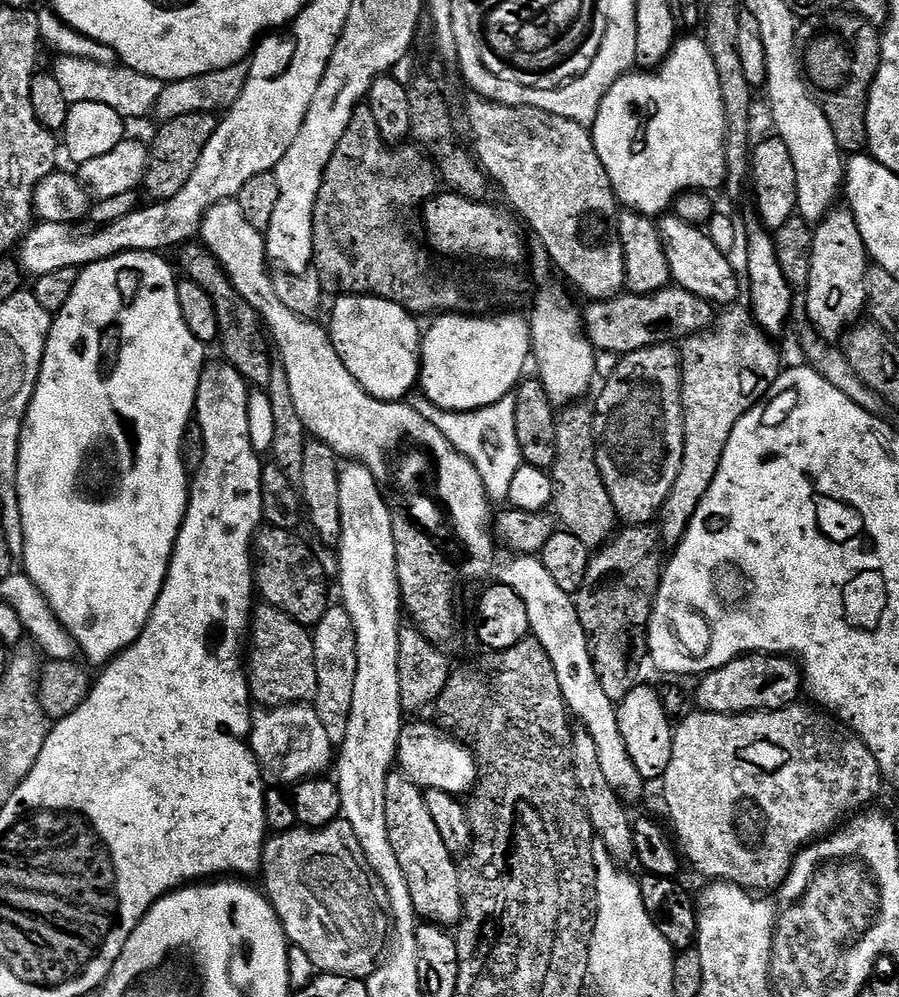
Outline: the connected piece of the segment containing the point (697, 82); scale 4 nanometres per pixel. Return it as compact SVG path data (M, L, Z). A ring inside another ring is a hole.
M688 34L685 38L677 39L672 52L665 58L655 74L649 74L644 70L636 70L622 77L606 94L602 106L598 110L596 123L591 125L592 141L596 143L598 158L602 158L602 166L606 166L606 174L612 183L612 190L616 194L617 201L625 209L639 212L641 216L660 218L675 205L677 196L683 196L685 192L715 193L715 188L723 189L726 184L726 158L724 157L724 107L722 106L722 89L718 87L718 70L714 70L714 58L710 58L708 47L699 35Z

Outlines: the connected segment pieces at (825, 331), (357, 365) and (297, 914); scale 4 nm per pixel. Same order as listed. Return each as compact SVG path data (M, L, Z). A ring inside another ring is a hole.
M847 206L834 207L812 234L812 261L806 297L808 320L816 327L820 335L817 337L828 342L839 341L865 315L868 303L866 274L869 267L868 248L858 230L852 209Z
M341 296L335 301L336 305L332 308L332 324L330 323L330 335L332 337L332 345L334 350L338 350L338 358L342 358L342 362L346 366L346 370L350 370L350 374L355 380L361 384L375 400L387 400L389 402L400 402L405 399L404 396L411 388L417 387L420 379L420 350L422 347L422 328L419 328L417 317L413 313L408 312L400 304L396 304L393 300L384 300L380 296Z
M338 819L326 828L292 826L289 832L273 840L271 837L264 845L263 876L263 891L284 928L289 945L303 950L317 970L329 976L350 976L354 980L364 980L376 971L385 955L384 947L390 944L388 891L372 873L348 820Z

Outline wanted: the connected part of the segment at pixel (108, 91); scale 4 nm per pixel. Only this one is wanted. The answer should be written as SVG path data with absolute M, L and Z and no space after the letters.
M61 55L57 60L55 66L52 66L52 73L70 106L78 102L100 102L110 106L123 119L142 118L155 111L157 101L164 90L165 81L142 75L127 66L117 71L95 59Z

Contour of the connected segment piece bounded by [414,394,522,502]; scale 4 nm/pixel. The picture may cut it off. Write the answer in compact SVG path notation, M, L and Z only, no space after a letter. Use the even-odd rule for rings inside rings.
M506 395L490 407L480 408L476 412L445 412L443 408L428 400L423 398L417 400L414 407L418 410L418 414L434 422L434 426L438 426L442 434L446 434L452 446L472 463L474 470L478 470L489 501L507 501L514 474L518 473L522 465L518 433L514 430L515 395Z

